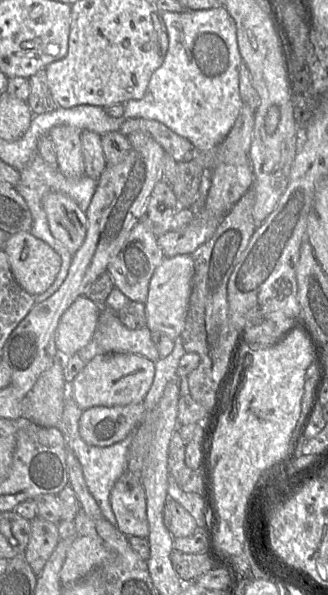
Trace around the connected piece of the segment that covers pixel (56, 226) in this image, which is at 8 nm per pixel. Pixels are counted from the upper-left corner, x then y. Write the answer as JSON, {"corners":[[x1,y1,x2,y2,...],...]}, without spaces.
{"corners":[[55,191,47,192,42,197,42,207,51,234,74,255,86,237,86,213,69,196]]}

